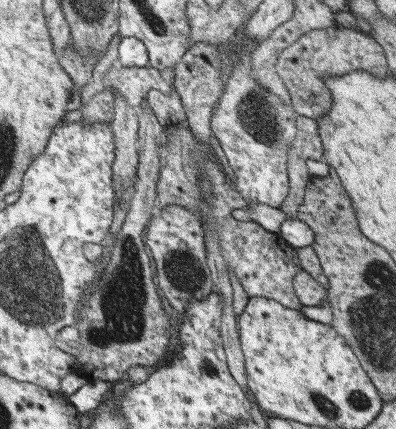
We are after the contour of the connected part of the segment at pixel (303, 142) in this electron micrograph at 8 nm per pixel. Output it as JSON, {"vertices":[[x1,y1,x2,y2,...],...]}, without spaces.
{"vertices":[[299,116,296,120,296,135,288,145,287,168,289,173,288,195,279,209,287,216,295,216,304,197,304,187,310,175,305,167,306,160,322,161,322,145,317,132,316,120]]}

